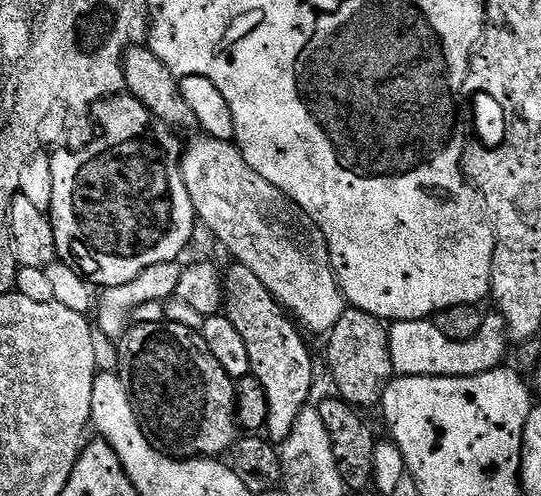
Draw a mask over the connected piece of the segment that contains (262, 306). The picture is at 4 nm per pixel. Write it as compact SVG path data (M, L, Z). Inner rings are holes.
M232 264L229 270L223 271L224 275L224 317L234 324L246 344L246 352L250 356L252 365L251 374L266 388L266 404L268 405L268 425L266 434L273 443L282 444L290 436L298 416L309 405L308 397L312 394L312 354L304 343L305 335L301 327L286 313L283 306L276 301L276 297L269 292L266 284L250 272L250 268L239 264Z

